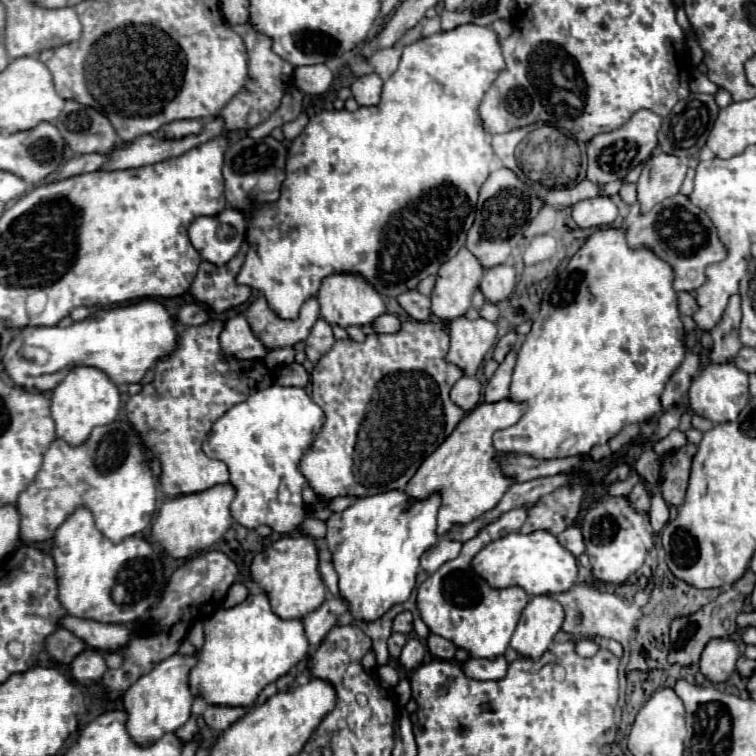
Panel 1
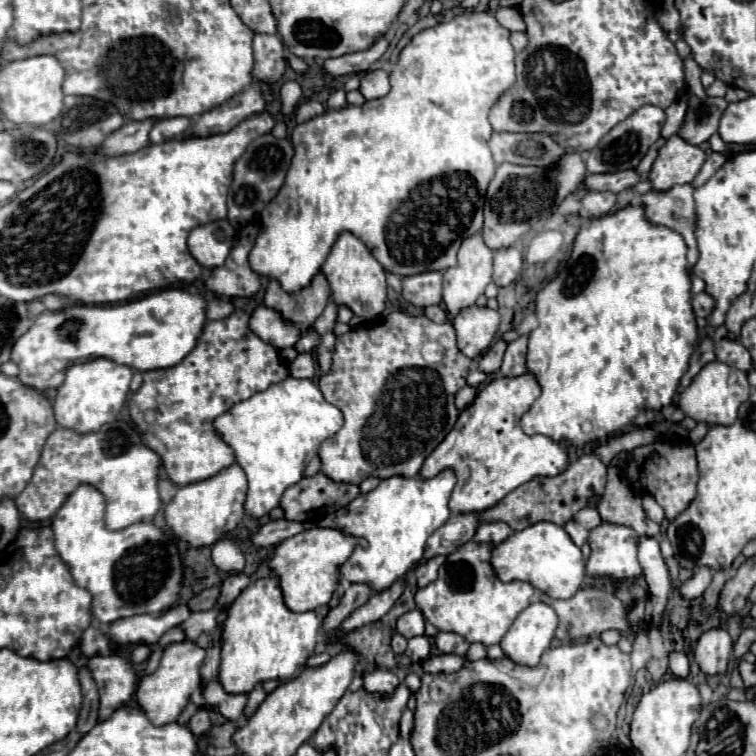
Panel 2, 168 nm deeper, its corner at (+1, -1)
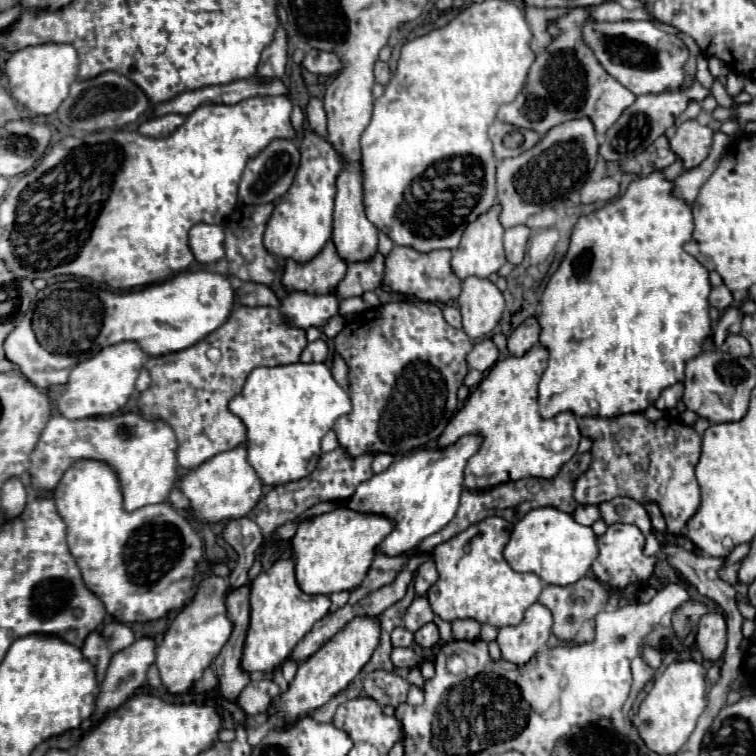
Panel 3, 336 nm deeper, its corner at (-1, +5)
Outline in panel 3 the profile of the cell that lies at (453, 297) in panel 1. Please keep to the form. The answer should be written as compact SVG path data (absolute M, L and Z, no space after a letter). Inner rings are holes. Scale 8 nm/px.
M499 204L491 208L491 212L479 216L475 224L469 224L467 230L463 232L459 248L453 252L451 258L451 268L455 276L463 282L469 276L477 278L489 278L493 272L497 272L505 264L505 254L503 254L503 226L499 224Z

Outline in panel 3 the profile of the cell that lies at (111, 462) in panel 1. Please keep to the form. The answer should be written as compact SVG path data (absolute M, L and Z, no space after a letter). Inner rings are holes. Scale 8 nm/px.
M61 414L53 416L31 454L29 482L35 490L55 490L65 470L79 460L105 462L119 478L123 492L123 508L133 512L137 508L159 504L167 500L169 490L175 484L177 468L177 440L173 430L161 420L151 422L141 414L119 414L107 418L69 420Z

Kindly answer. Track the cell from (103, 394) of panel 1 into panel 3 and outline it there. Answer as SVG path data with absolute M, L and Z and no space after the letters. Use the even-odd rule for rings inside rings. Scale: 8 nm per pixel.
M121 342L99 350L85 362L71 368L65 392L57 400L57 410L65 418L89 418L89 416L109 416L125 406L131 392L135 390L135 380L141 372L141 362L145 352L135 342Z

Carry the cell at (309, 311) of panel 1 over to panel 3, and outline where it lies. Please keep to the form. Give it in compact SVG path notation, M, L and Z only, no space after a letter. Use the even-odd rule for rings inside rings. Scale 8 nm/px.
M331 242L309 262L295 264L285 262L281 284L287 292L307 292L307 294L331 294L339 280L345 276L347 264L337 256Z

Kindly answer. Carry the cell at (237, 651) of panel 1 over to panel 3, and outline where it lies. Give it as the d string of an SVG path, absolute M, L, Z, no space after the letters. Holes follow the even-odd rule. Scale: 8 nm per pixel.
M277 560L269 570L261 572L255 580L251 580L251 622L245 638L245 648L241 656L241 668L245 672L265 672L273 674L287 656L295 650L295 646L311 632L317 620L321 620L329 612L329 596L317 594L307 596L301 592L295 580L295 562Z

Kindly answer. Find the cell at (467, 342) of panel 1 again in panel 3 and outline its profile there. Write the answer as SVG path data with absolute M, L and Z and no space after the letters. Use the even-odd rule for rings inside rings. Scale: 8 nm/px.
M469 276L463 280L459 294L459 310L463 318L463 330L469 338L479 340L487 336L501 320L505 308L503 294L489 280Z

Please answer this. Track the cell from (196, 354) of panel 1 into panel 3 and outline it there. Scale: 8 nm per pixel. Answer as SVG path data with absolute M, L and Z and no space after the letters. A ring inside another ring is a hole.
M237 306L227 322L199 344L185 348L183 352L149 358L145 368L151 376L151 384L141 392L137 406L143 418L163 420L173 428L179 442L177 462L181 468L193 470L215 454L233 450L245 442L245 426L227 410L227 404L243 390L247 376L257 366L271 368L299 362L305 346L305 330L285 324L279 308ZM209 348L221 350L219 362L207 358Z

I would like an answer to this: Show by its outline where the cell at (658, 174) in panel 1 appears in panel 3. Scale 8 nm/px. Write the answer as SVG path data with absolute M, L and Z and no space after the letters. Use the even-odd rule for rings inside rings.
M697 120L683 122L669 138L669 146L677 154L677 158L683 160L685 170L699 166L707 158L711 142L713 142L713 130L701 126Z

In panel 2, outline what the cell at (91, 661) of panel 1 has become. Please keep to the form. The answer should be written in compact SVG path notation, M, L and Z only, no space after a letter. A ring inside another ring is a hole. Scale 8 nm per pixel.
M115 654L107 658L95 656L87 662L87 666L101 694L99 722L103 722L133 696L137 688L137 674L127 658Z

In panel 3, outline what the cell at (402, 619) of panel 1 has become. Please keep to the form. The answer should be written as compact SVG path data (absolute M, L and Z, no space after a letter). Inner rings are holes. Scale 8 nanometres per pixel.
M415 598L413 602L411 602L411 606L407 608L407 612L405 612L405 616L403 616L403 626L407 628L407 630L411 630L411 632L417 632L421 626L425 626L425 624L429 624L431 620L433 620L433 612L431 612L431 606L429 606L429 602L427 602L427 598Z

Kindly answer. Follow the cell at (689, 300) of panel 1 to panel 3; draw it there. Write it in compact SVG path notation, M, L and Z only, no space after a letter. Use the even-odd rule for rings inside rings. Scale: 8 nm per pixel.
M721 284L721 286L713 286L711 288L711 294L709 294L709 304L713 306L713 308L717 308L719 312L723 312L729 304L733 302L733 298L731 298L731 292Z

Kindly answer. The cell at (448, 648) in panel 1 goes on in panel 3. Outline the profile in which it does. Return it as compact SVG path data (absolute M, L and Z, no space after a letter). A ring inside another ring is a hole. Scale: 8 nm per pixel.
M453 620L451 622L451 632L453 640L475 640L479 636L481 624L475 620Z

